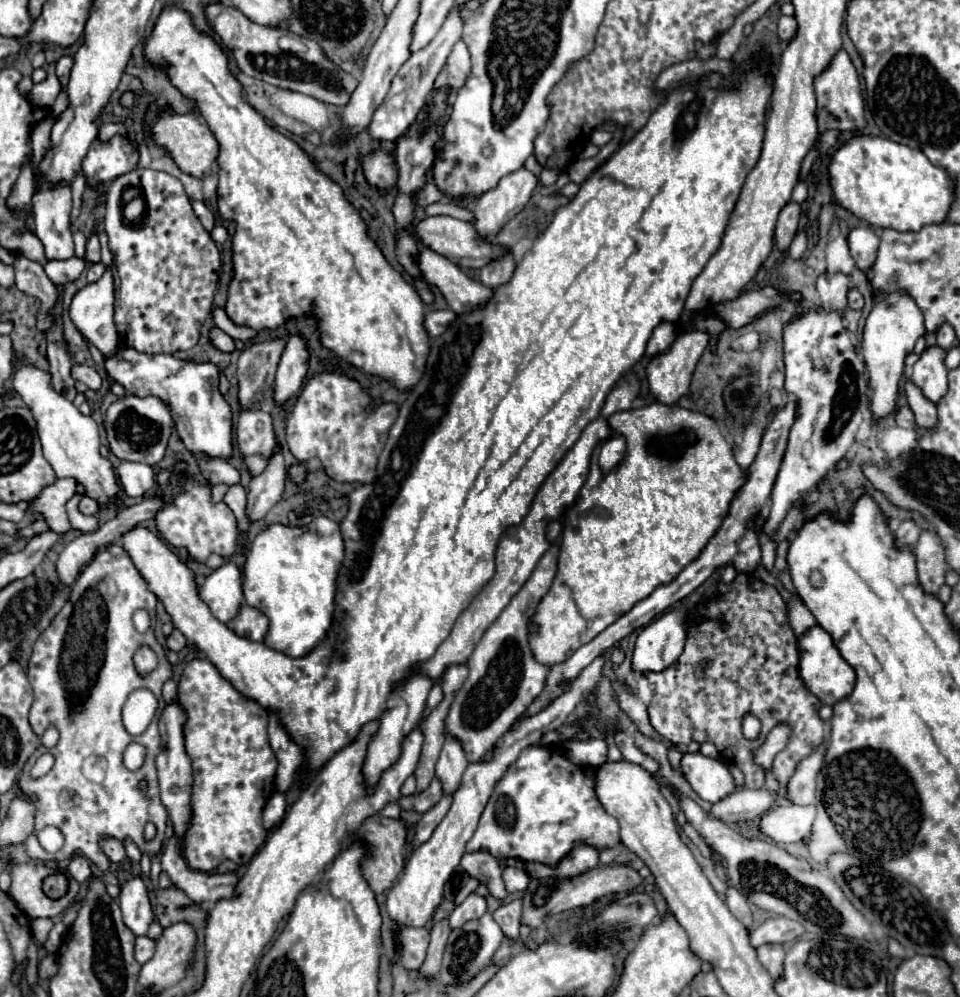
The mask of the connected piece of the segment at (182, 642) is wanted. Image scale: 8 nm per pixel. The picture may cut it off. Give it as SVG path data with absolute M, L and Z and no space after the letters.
M174 629L174 631L170 633L170 637L166 639L166 647L168 647L170 651L180 651L180 649L186 647L186 637L184 637L178 629Z

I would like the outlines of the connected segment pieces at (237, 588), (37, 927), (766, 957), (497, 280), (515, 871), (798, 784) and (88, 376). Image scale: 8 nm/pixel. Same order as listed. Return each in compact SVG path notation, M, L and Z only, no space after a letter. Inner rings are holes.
M224 563L206 577L198 593L212 615L218 621L228 623L242 605L242 575L238 567L234 563Z
M36 919L34 927L32 927L32 935L38 943L44 943L48 937L48 931L52 929L52 925L44 925L44 919Z
M762 945L756 949L758 951L758 959L760 963L768 969L768 973L778 981L782 977L782 971L784 971L784 957L786 957L786 951L782 945Z
M508 253L502 259L496 259L480 269L480 283L494 289L504 285L512 277L512 273L514 273L514 257Z
M506 867L502 871L502 879L504 879L504 885L506 885L506 891L508 893L520 893L520 891L526 891L528 887L528 873L524 869L518 869L518 867Z
M826 743L812 749L808 757L804 757L796 769L790 781L784 787L784 799L796 805L808 805L814 803L814 789L816 789L816 775L824 763Z
M72 365L72 377L76 381L82 381L88 389L100 389L100 375L96 373L94 367L88 365Z

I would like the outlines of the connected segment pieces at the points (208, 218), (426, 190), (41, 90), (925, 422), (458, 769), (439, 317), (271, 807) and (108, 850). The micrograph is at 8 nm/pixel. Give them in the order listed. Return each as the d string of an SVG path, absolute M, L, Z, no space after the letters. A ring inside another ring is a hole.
M192 201L192 209L198 215L198 219L204 225L204 229L212 231L212 227L214 227L214 215L212 215L212 211L202 201Z
M432 171L428 173L428 183L420 189L420 195L416 195L416 199L418 199L418 205L424 209L426 205L432 205L432 203L436 203L436 201L440 201L444 195L438 191L438 187L434 185L434 181L432 181Z
M54 63L48 65L48 79L34 85L32 91L30 91L30 101L38 107L50 107L54 105L58 93L60 93L60 81L56 79L56 73L54 73Z
M912 381L904 383L904 393L908 399L908 405L916 417L918 427L932 427L936 423L936 405L928 401L920 387L916 387Z
M446 735L446 743L436 763L436 777L444 783L444 793L454 793L460 787L462 773L466 767L468 759L462 749L462 743L456 737Z
M450 309L448 311L430 311L426 315L424 325L426 325L426 331L430 333L430 337L440 337L454 319L456 319L456 313Z
M274 793L274 797L264 807L264 817L262 817L264 829L270 831L278 827L278 823L284 819L284 813L286 813L286 799L282 793Z
M106 839L100 845L104 847L104 853L110 857L110 861L114 861L114 863L130 863L130 859L126 855L126 849L124 849L124 845L120 841Z

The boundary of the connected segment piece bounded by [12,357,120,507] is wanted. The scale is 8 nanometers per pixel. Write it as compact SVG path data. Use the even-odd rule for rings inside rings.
M20 359L20 365L16 365L14 373L12 373L12 387L14 391L22 397L22 401L28 405L30 413L36 419L36 429L42 441L42 449L44 449L44 457L46 461L52 465L52 469L56 471L58 477L72 477L78 483L82 483L86 487L86 495L96 495L96 499L100 499L100 503L104 503L104 507L110 507L110 501L116 499L114 505L118 505L118 481L116 481L116 473L114 467L108 459L104 459L100 455L100 433L98 433L98 425L92 417L82 415L72 401L64 399L62 395L58 395L52 389L52 381L50 381L50 373L26 363L26 359Z

